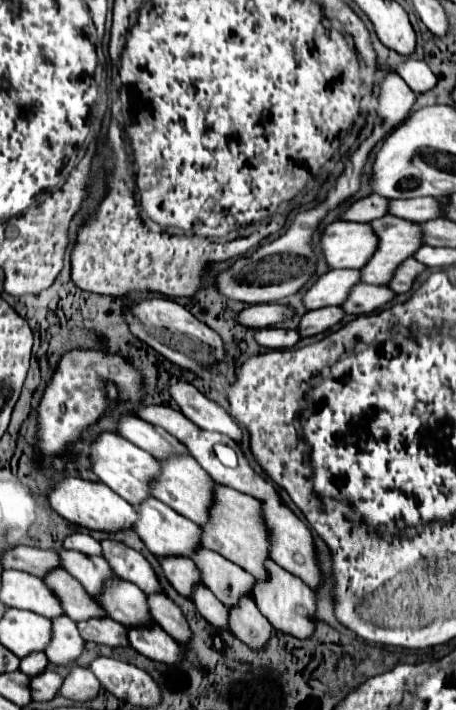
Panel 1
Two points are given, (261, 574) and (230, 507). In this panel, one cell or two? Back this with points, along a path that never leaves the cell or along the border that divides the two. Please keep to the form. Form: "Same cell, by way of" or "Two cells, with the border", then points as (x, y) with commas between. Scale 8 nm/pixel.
Same cell, by way of (241, 539)

